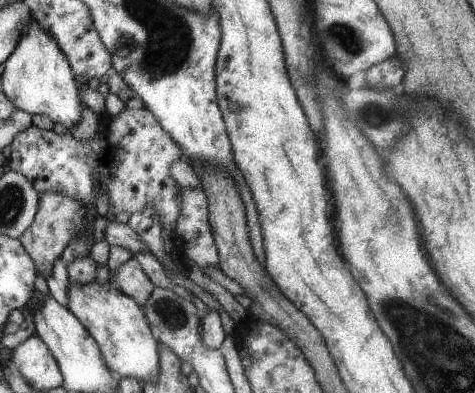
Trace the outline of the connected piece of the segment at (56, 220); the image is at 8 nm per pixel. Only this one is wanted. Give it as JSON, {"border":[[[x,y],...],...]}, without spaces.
{"border":[[[59,193],[39,194],[38,209],[32,223],[17,237],[33,261],[36,273],[40,272],[45,278],[48,278],[53,261],[62,253],[67,241],[70,241],[70,238],[79,232],[84,215],[90,209],[81,202],[61,196]]]}

